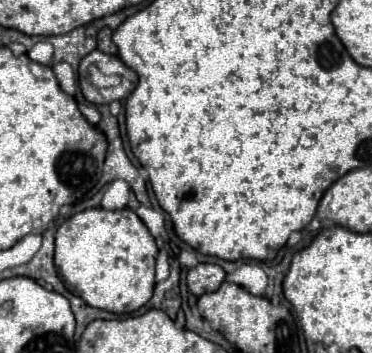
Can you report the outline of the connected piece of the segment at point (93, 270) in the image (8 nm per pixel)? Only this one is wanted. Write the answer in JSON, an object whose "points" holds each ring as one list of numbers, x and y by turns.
{"points":[[86,209,56,231,54,263,62,281,88,305,112,313,132,313,150,301,156,257,156,241,132,209]]}

